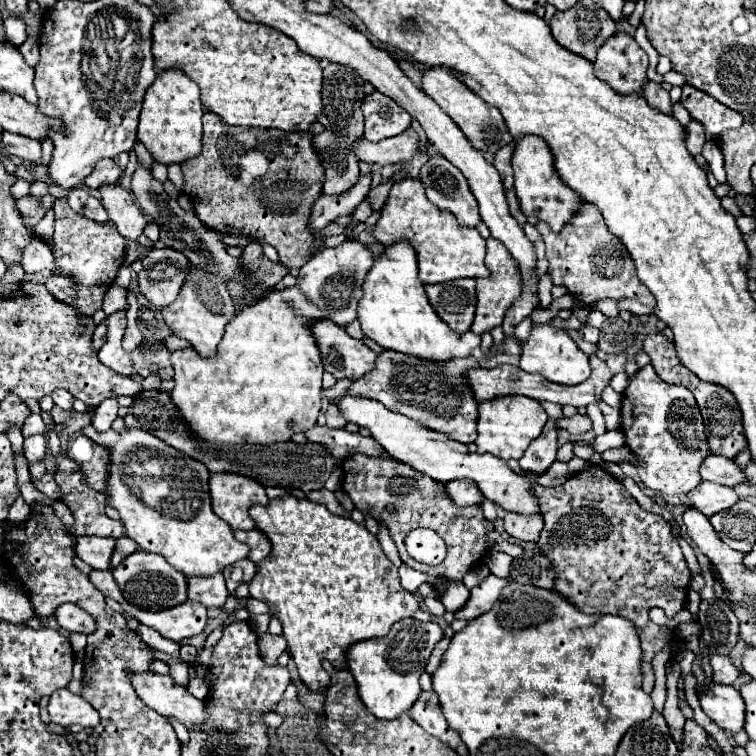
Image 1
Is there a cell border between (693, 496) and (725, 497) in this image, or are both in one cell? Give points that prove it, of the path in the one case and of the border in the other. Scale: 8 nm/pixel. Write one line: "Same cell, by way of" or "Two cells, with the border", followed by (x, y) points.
Same cell, by way of (709, 498)

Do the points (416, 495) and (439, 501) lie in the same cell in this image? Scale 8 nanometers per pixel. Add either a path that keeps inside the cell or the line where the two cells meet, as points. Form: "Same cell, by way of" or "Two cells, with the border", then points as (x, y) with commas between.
Same cell, by way of (432, 502)

